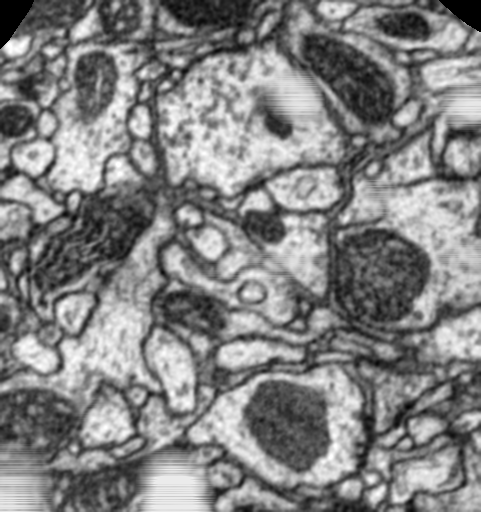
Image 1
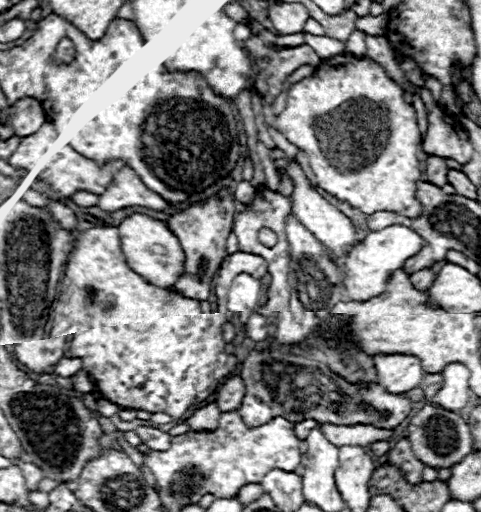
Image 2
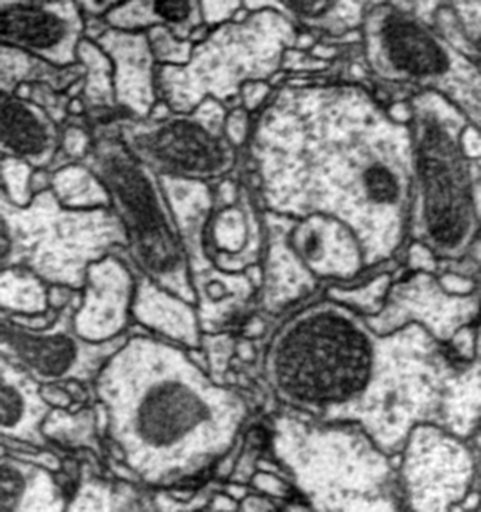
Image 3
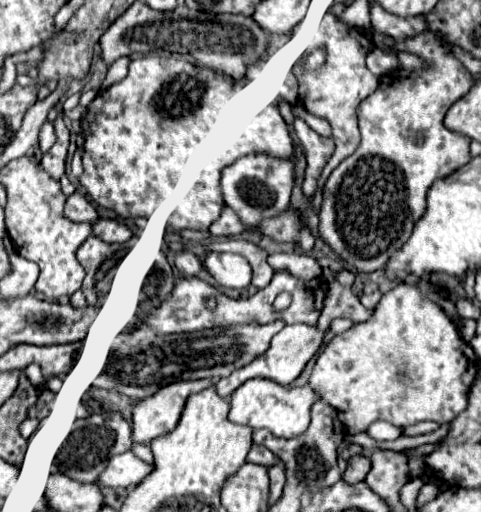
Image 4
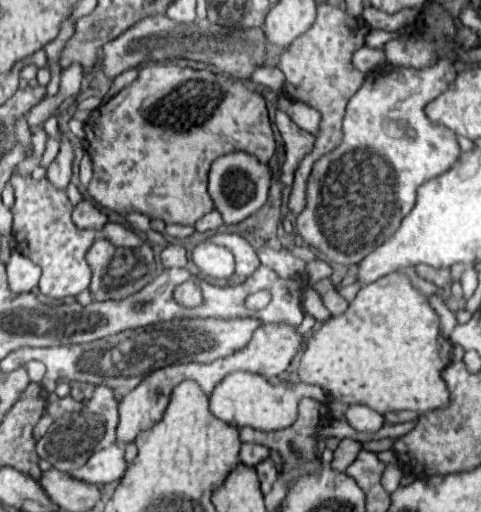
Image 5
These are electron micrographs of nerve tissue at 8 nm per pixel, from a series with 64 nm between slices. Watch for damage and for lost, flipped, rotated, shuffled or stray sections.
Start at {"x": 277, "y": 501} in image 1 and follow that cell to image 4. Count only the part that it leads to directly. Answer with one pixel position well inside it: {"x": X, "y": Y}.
{"x": 390, "y": 467}

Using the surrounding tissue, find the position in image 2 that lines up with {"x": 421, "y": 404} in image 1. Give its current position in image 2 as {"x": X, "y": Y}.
{"x": 269, "y": 33}

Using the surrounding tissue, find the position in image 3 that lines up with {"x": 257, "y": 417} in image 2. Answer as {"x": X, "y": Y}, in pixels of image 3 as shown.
{"x": 207, "y": 106}

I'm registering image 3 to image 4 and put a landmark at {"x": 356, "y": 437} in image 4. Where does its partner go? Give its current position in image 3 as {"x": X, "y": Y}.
{"x": 92, "y": 390}

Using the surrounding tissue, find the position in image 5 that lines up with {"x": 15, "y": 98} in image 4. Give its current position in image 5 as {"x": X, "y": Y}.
{"x": 18, "y": 100}

